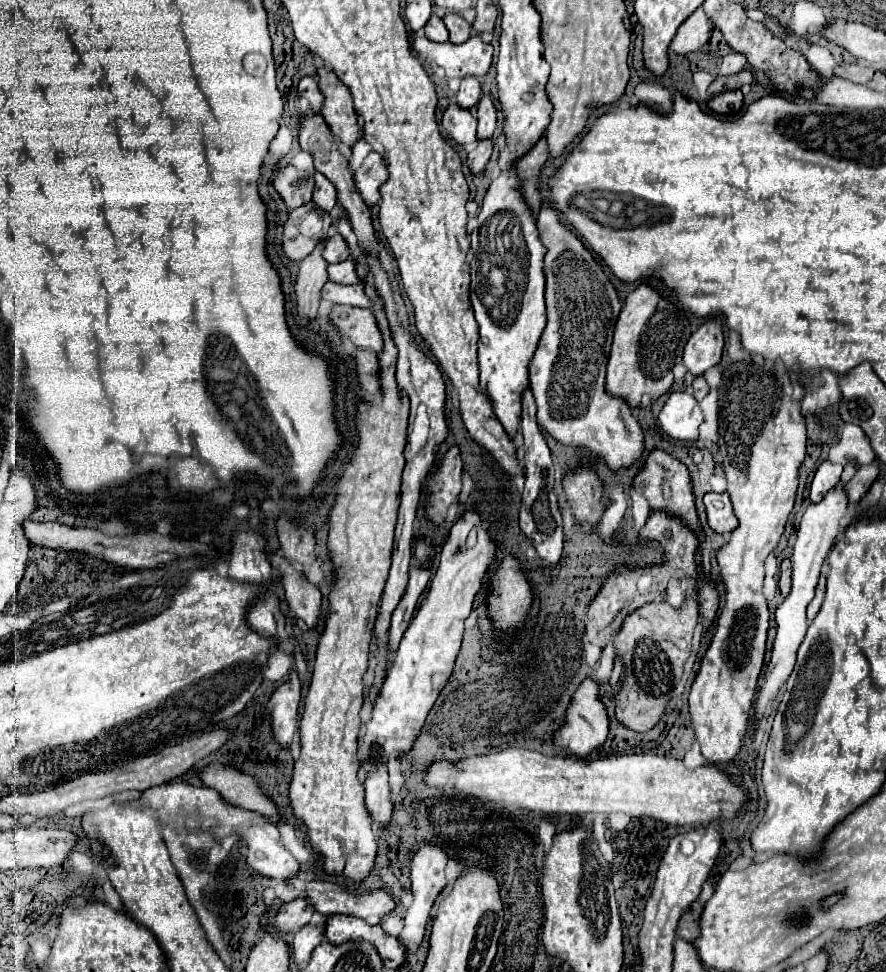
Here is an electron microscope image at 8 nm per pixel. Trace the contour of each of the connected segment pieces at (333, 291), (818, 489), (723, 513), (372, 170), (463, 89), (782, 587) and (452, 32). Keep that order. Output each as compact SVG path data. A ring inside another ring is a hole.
M327 281L325 287L321 289L321 297L329 299L333 303L341 305L357 305L357 307L373 307L373 301L369 295L365 295L365 283L357 285L339 285L333 281Z
M829 461L821 463L813 477L813 483L811 483L811 495L809 495L811 503L821 501L835 485L839 485L841 473L843 473L843 465L833 465Z
M705 493L705 507L707 507L707 519L709 527L715 533L727 533L737 527L737 517L733 515L731 501L727 493Z
M371 151L367 155L367 159L363 161L363 165L359 169L355 169L353 179L355 179L355 187L361 193L365 205L369 205L369 207L375 205L379 201L379 197L381 197L379 185L387 179L385 161L381 159L381 155Z
M465 77L461 81L459 91L457 91L457 103L461 107L469 107L471 109L471 107L477 105L479 97L481 97L481 85L479 85L479 81L473 79L473 77Z
M785 559L781 563L781 575L779 575L779 591L783 597L789 595L789 585L791 585L791 563L789 559Z
M447 13L443 17L443 23L449 29L449 41L451 43L463 43L471 35L471 25L457 13Z

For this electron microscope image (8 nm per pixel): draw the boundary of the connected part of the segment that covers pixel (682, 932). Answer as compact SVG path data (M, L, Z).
M693 901L689 911L685 911L679 919L679 925L677 925L677 937L685 939L685 941L691 941L693 937L699 937L699 915L701 915L701 909L703 909L703 903L701 901Z

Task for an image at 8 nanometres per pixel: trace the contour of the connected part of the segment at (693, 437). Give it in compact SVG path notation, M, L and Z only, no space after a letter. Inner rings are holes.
M673 391L659 413L659 427L675 441L697 441L703 413L687 391Z

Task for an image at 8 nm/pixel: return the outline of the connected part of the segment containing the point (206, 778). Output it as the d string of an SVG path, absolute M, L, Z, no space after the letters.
M209 763L203 773L201 779L207 787L217 789L229 803L235 803L239 807L257 811L273 821L279 821L279 811L275 807L273 801L269 801L259 785L253 781L253 777L243 775L239 771L235 771L229 765L223 763Z

